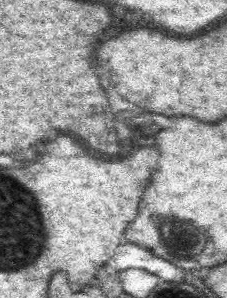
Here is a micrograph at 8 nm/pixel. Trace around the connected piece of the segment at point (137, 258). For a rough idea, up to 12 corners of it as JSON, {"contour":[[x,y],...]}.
{"contour":[[135,244],[119,246],[117,270],[143,269],[161,280],[177,276],[165,257]]}

